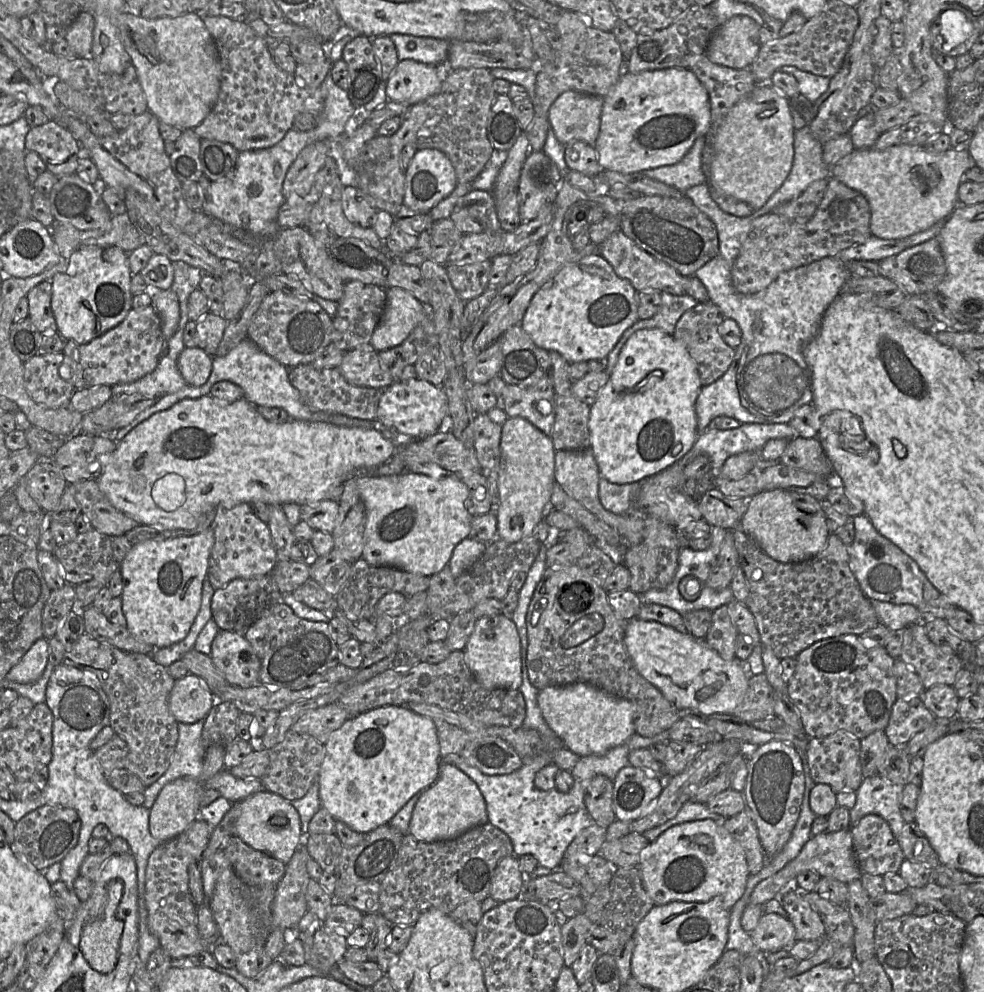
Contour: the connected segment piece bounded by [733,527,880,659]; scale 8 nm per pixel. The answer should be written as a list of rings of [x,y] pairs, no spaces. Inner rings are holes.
[[[741,527],[733,530],[734,543],[739,555],[749,595],[745,605],[752,612],[759,630],[761,645],[770,648],[779,658],[796,658],[814,643],[841,635],[861,636],[880,624],[880,620],[850,567],[847,546],[837,534],[830,534],[825,547],[813,558],[798,563],[781,563],[768,556]]]

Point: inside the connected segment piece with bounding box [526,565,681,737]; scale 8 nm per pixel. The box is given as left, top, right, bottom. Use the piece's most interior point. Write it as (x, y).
(573, 634)

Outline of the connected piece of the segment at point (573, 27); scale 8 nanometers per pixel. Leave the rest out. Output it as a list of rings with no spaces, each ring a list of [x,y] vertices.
[[[565,11],[555,29],[561,36],[561,48],[553,51],[548,62],[540,65],[538,60],[536,96],[533,103],[534,119],[525,132],[531,151],[543,151],[550,128],[549,110],[562,93],[576,91],[604,97],[621,76],[621,64],[624,58],[619,43],[611,31],[605,32],[594,28],[587,18],[576,11]]]

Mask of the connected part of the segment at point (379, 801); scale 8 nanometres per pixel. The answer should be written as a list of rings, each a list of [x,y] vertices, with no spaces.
[[[389,705],[376,708],[351,717],[339,729],[333,731],[324,744],[325,755],[318,775],[319,797],[321,807],[326,809],[336,821],[342,821],[352,830],[359,833],[369,833],[377,827],[388,824],[397,812],[417,793],[429,788],[439,778],[440,747],[436,726],[431,719],[421,716],[407,707]]]

